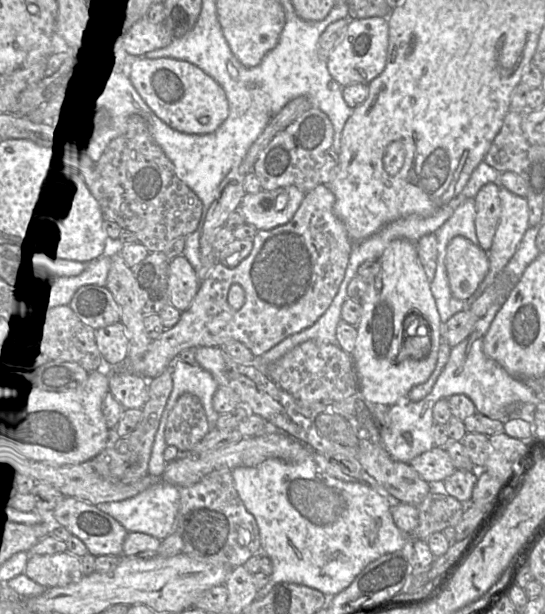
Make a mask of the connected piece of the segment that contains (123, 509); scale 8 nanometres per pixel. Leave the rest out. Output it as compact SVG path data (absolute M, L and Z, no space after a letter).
M160 481L136 496L121 501L99 503L95 506L117 520L127 532L141 532L163 540L175 531L175 519L179 510L179 500L178 487Z

